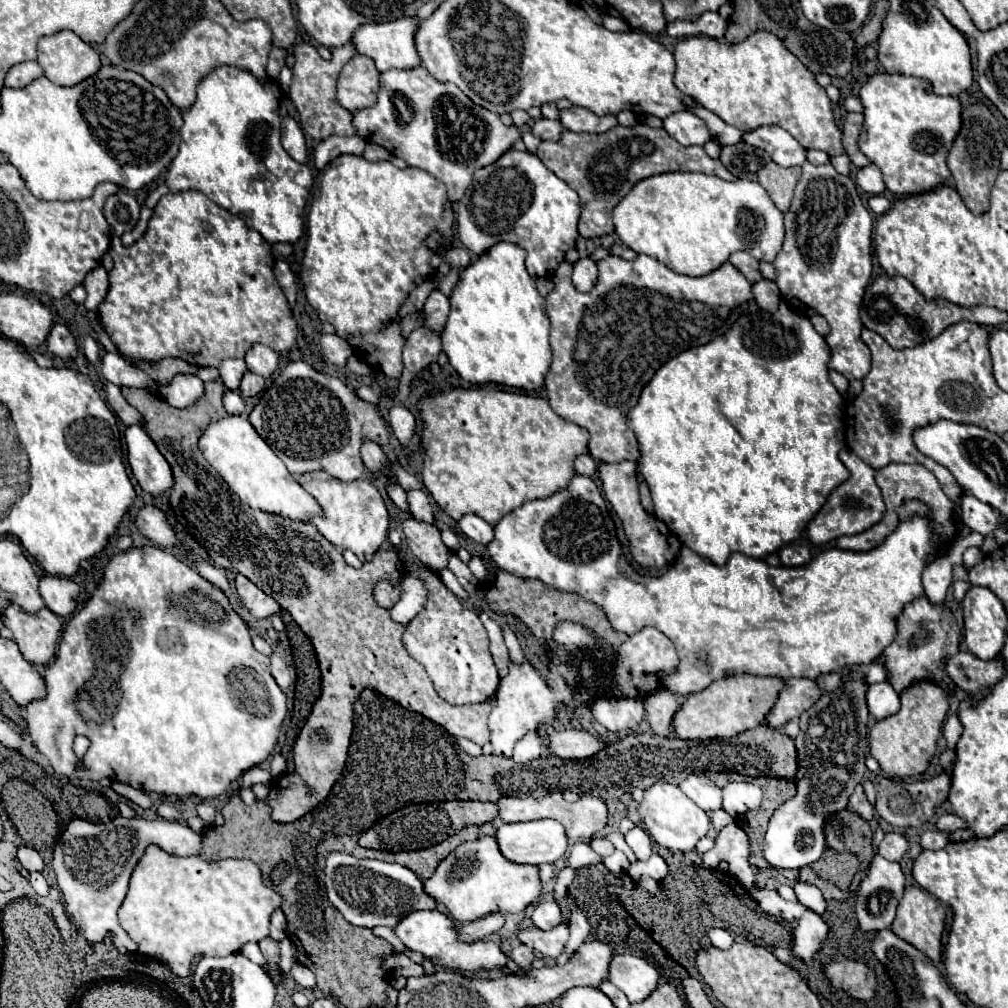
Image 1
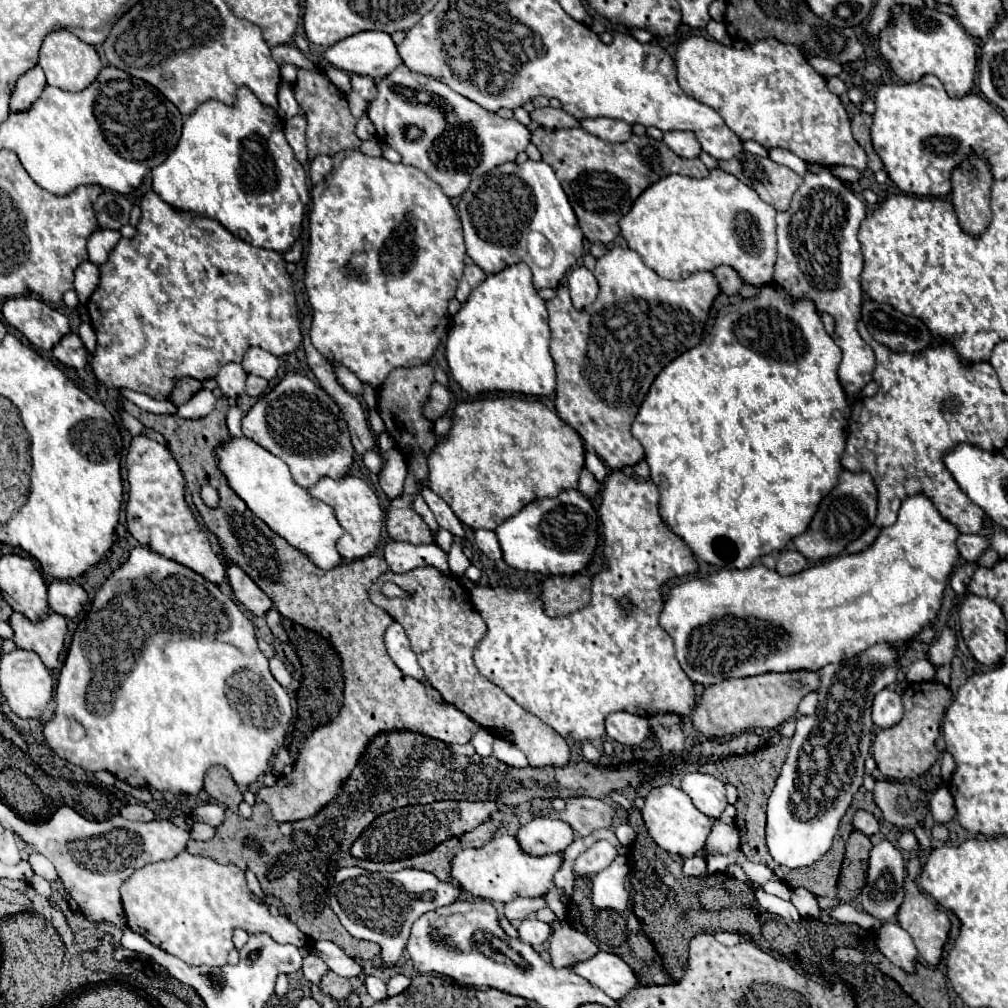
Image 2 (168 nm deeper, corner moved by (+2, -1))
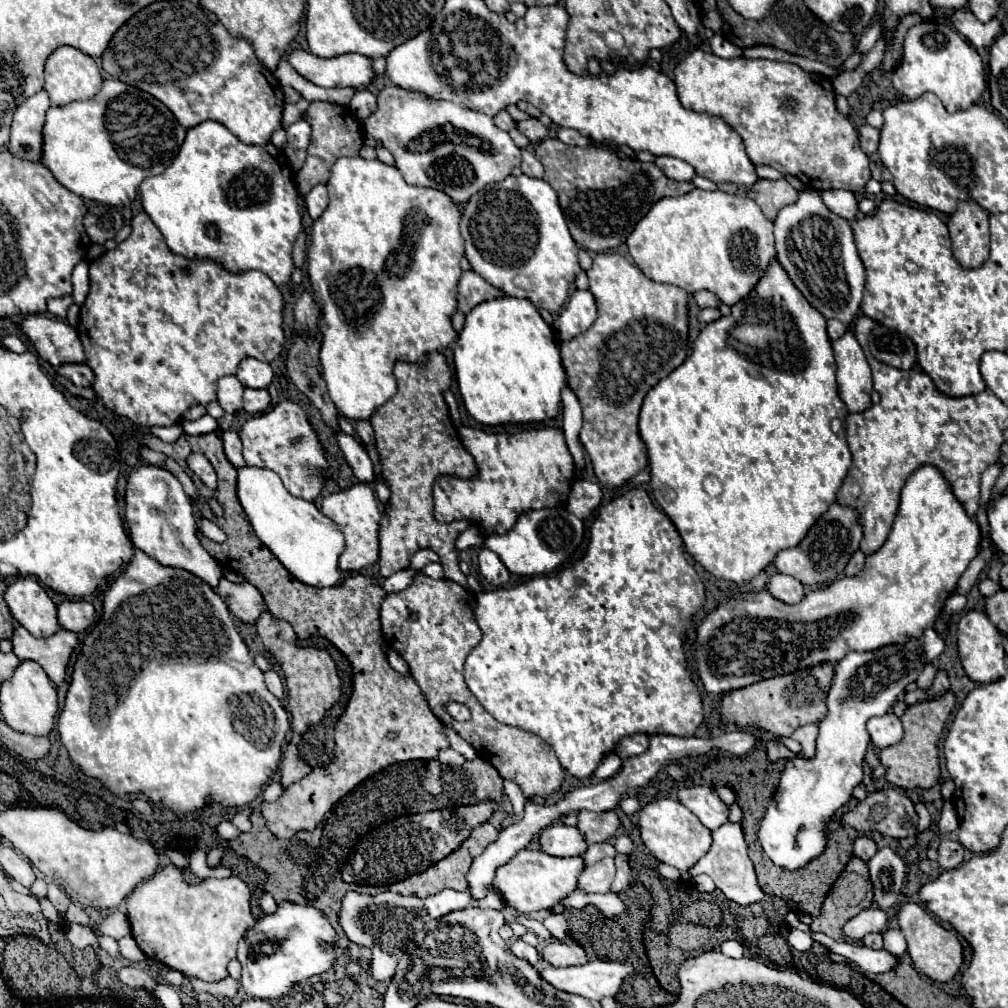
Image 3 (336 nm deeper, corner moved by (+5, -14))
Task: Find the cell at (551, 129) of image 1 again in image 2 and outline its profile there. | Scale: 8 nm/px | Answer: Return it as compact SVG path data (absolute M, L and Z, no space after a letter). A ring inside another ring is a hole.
M399 65L395 71L385 75L377 83L377 99L371 103L369 117L377 129L379 141L391 145L405 165L421 169L427 177L431 177L435 183L441 185L443 193L447 197L459 197L463 191L467 191L471 179L507 163L515 161L519 151L525 151L527 143L531 141L531 131L521 125L517 119L503 119L493 111L485 111L475 101L459 95L445 83L425 77L419 73L409 71L405 65Z

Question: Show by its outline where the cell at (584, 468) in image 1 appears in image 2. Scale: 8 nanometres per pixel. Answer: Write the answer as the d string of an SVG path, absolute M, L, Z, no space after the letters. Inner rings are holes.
M583 469L581 471L581 477L579 477L579 491L589 499L589 501L593 501L595 497L597 497L597 493L599 493L599 483L597 483L597 479L587 471L587 469Z

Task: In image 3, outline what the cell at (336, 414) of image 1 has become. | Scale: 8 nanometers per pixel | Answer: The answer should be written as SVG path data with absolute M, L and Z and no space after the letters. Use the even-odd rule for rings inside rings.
M284 400L270 412L246 420L240 430L240 440L244 444L246 464L274 470L292 496L304 500L316 500L320 496L328 474L326 446L308 422L306 412L296 402Z

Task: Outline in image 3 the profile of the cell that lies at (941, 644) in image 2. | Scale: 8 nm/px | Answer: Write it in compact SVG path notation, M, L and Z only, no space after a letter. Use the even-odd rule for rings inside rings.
M928 664L928 666L920 672L920 676L918 676L918 680L916 680L918 688L930 688L932 680L936 678L936 672L938 672L938 668L936 668L934 664Z

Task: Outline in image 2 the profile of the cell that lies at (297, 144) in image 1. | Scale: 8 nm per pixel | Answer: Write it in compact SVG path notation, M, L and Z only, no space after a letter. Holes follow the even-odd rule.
M295 115L285 121L285 137L291 149L295 151L295 157L299 163L307 163L307 141L305 141L305 129L307 129L307 119L305 115Z

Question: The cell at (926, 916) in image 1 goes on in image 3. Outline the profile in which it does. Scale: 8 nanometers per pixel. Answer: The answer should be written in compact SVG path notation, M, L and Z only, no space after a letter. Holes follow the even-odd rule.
M908 902L900 908L898 912L898 924L900 930L908 942L908 954L912 958L912 964L916 970L920 970L922 974L926 974L930 980L936 982L948 982L954 978L954 974L958 972L958 968L962 966L962 946L956 938L954 932L942 928L934 916L920 904L916 902Z

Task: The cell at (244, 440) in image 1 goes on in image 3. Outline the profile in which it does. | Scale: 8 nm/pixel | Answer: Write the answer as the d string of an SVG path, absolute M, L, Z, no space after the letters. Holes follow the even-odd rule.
M238 468L236 492L256 536L272 550L272 554L294 578L316 588L338 584L338 556L344 550L344 534L330 518L326 518L312 502L292 496L284 488L280 476L268 468Z

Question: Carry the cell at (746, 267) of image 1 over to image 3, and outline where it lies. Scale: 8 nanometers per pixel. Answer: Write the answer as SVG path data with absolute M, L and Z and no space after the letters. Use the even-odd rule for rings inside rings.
M710 290L694 292L694 298L696 298L696 302L698 302L700 308L708 308L708 306L716 308L716 306L720 306L720 298L714 292L710 292Z

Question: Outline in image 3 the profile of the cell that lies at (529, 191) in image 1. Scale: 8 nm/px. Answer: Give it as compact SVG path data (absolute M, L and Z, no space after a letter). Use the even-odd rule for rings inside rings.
M508 176L488 184L464 206L460 234L466 242L466 258L476 274L506 296L528 296L536 308L556 314L570 284L580 272L578 246L570 236L556 190L532 176Z

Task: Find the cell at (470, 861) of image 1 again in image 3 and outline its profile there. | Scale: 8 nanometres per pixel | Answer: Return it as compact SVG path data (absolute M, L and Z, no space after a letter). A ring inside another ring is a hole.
M520 850L512 860L496 870L492 880L492 888L498 890L508 908L526 914L532 910L546 910L560 898L572 894L576 890L576 880L584 868L584 860L580 856L574 858L556 858L548 856L540 850Z

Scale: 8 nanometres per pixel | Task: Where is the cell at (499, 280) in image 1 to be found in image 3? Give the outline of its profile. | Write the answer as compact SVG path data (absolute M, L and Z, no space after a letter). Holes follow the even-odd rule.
M500 296L474 306L466 314L464 328L454 346L454 368L464 406L470 416L482 424L542 422L554 418L560 410L560 390L566 386L566 374L560 360L558 340L528 298Z

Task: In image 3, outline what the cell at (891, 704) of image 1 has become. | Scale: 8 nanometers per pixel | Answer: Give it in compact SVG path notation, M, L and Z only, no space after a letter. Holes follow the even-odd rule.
M886 712L884 716L874 716L868 720L868 732L878 748L886 748L892 744L898 744L904 736L902 722L894 712Z

